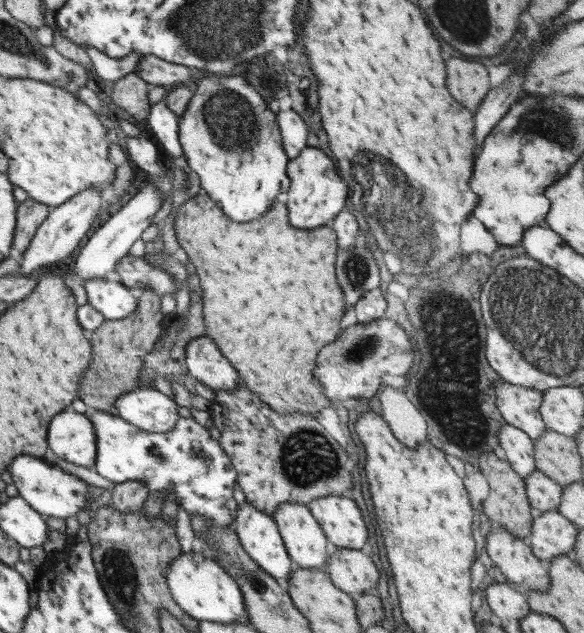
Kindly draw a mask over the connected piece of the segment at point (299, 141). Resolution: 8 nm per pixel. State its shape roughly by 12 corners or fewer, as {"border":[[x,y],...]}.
{"border":[[278,111],[280,143],[289,159],[306,147],[306,124],[295,112]]}

